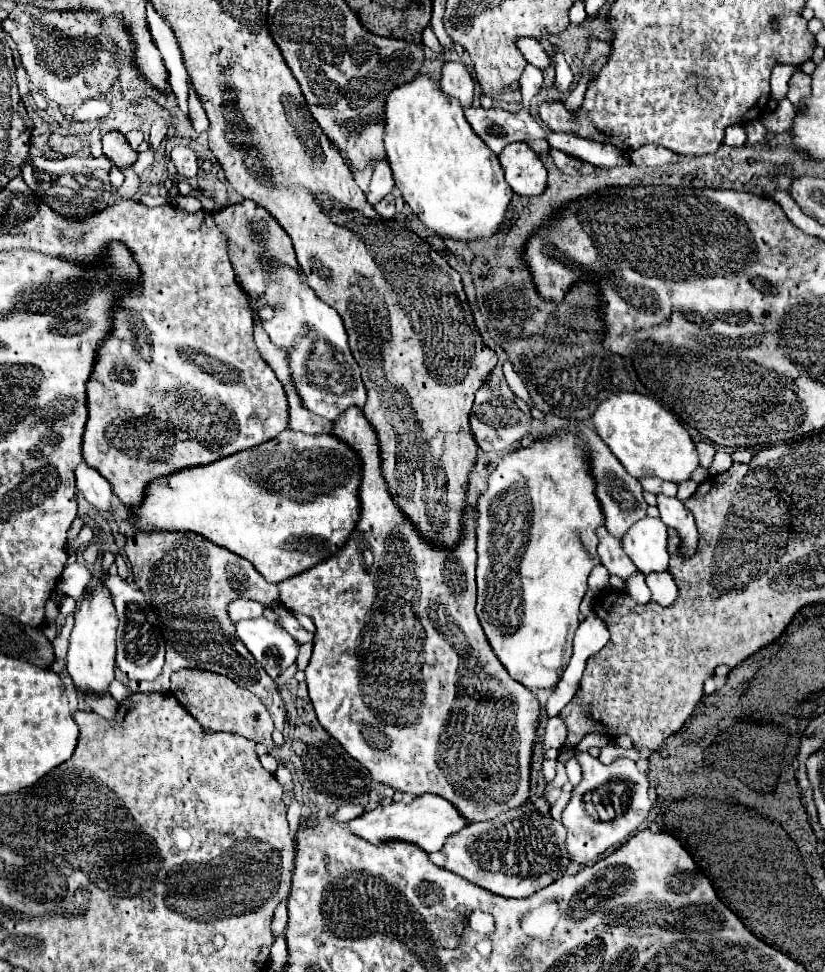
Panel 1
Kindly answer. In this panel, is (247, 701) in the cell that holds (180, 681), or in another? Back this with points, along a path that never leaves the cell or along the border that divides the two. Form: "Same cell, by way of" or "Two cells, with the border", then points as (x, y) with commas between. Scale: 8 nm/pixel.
Same cell, by way of (183, 675)

